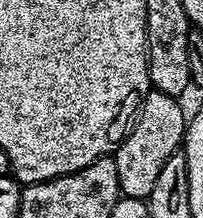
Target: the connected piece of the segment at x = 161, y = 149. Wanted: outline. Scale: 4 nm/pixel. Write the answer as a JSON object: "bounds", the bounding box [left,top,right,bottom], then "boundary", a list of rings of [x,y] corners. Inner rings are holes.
{"bounds":[114,88,186,199],"boundary":[[[149,88],[148,94],[140,100],[139,110],[124,136],[124,142],[117,147],[114,160],[118,167],[118,183],[125,197],[146,199],[154,191],[154,183],[162,171],[162,166],[170,155],[174,155],[184,144],[186,113],[177,98],[162,91]]]}

